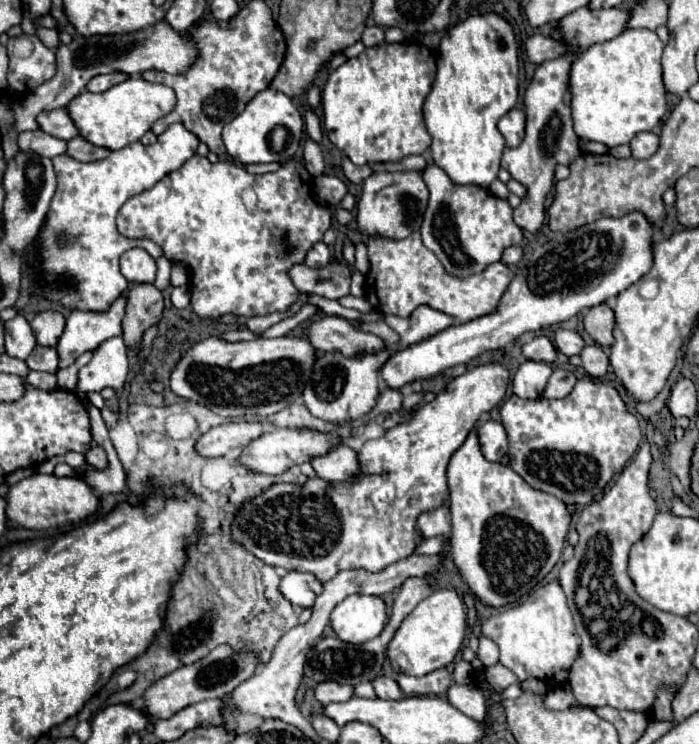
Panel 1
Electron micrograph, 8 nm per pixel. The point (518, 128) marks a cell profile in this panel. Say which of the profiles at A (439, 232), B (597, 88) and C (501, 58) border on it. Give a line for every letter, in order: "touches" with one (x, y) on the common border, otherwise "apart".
A: apart
B: apart
C: touches (498, 128)

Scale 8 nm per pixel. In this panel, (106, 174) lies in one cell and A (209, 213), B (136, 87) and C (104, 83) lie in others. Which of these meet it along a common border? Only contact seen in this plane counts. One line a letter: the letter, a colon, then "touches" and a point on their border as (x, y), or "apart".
A: touches (141, 193)
B: touches (126, 146)
C: apart

